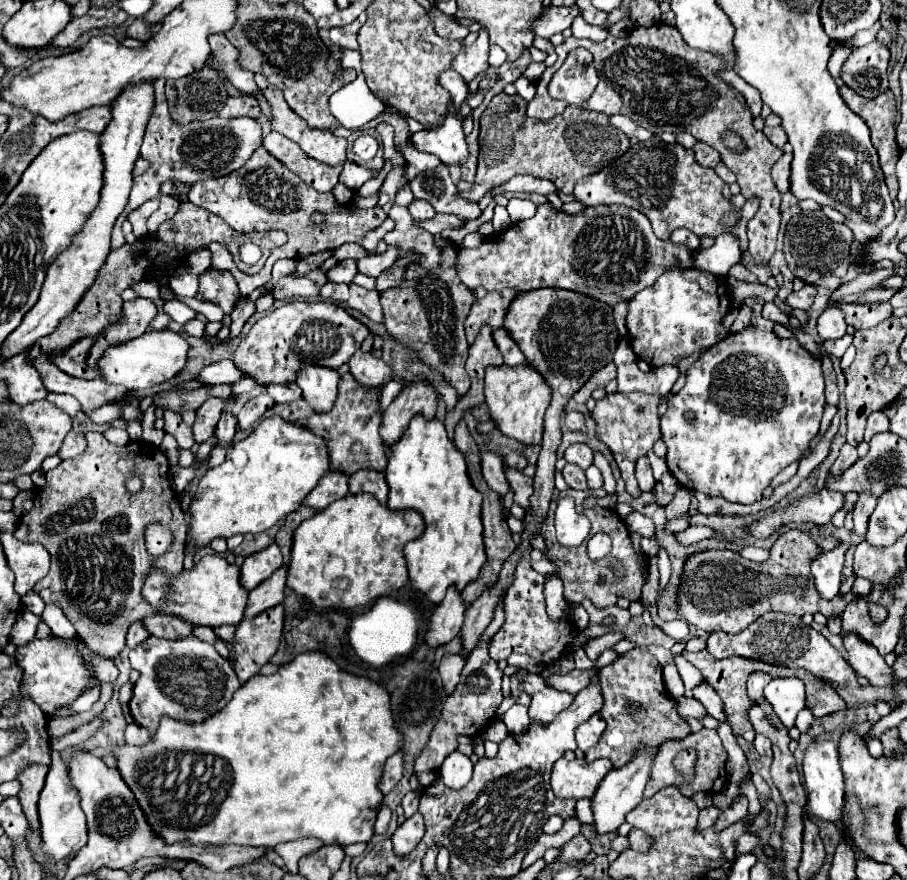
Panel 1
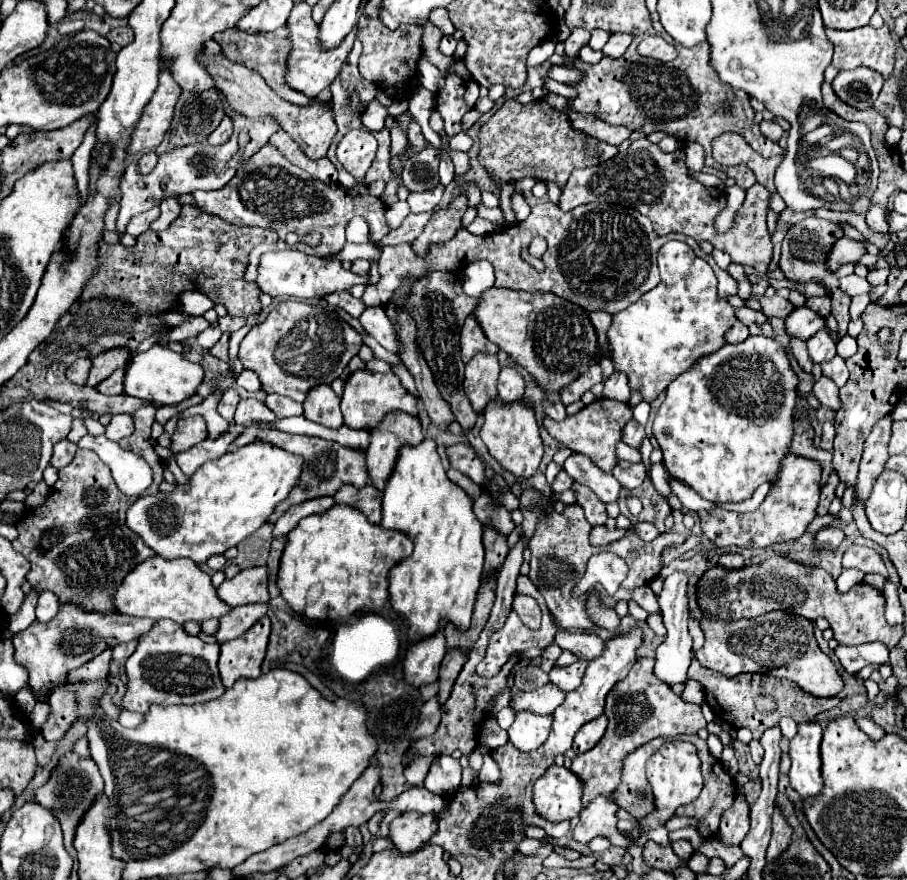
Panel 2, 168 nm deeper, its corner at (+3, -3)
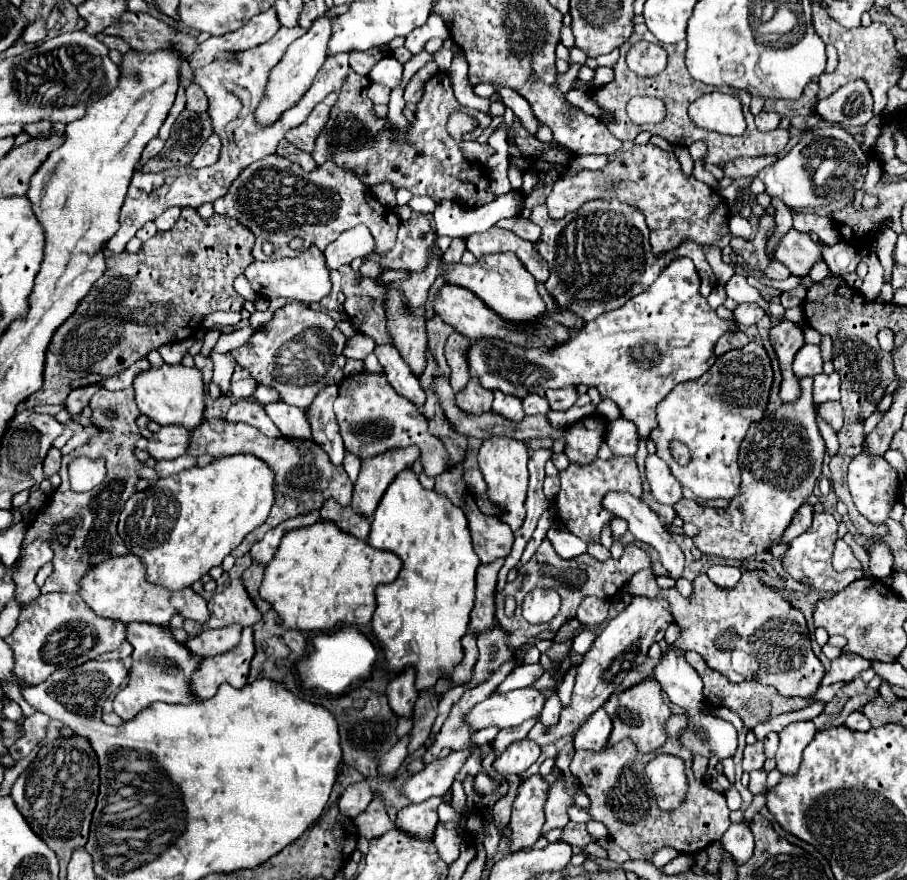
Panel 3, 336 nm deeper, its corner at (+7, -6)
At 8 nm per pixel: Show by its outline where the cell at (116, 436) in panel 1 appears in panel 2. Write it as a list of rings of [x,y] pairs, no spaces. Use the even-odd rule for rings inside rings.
[[[84,435],[76,445],[92,449],[100,455],[100,459],[110,467],[118,489],[126,497],[142,497],[152,485],[152,469],[148,467],[148,463],[136,453],[124,451],[116,441],[108,439],[106,435]]]

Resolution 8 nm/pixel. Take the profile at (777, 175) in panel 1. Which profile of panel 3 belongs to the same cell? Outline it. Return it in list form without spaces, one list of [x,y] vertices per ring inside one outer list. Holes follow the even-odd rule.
[[[758,156],[758,158],[736,158],[724,164],[724,174],[730,176],[732,180],[742,178],[742,176],[756,176],[762,168],[768,164],[774,164],[778,158],[776,156]]]

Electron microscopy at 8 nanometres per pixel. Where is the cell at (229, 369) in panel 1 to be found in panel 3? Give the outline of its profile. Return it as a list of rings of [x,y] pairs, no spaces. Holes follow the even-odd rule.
[[[258,386],[256,388],[256,394],[254,394],[254,398],[262,404],[262,406],[266,406],[266,404],[272,404],[272,402],[278,402],[280,400],[280,394],[276,392],[276,390],[272,390],[272,388],[266,388],[266,386]]]

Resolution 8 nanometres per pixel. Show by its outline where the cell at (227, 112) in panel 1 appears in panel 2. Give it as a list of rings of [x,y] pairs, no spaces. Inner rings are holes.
[[[226,115],[226,117],[220,121],[220,125],[212,131],[212,135],[208,137],[208,143],[210,143],[210,145],[220,145],[220,143],[228,141],[230,133],[232,133],[232,119]]]

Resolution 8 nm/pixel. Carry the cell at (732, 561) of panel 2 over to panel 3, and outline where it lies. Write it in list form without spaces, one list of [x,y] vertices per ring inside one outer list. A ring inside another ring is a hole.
[[[718,564],[718,566],[710,566],[708,568],[708,578],[716,584],[716,586],[726,586],[726,588],[734,588],[742,576],[742,570],[738,566],[726,566],[726,564]]]

